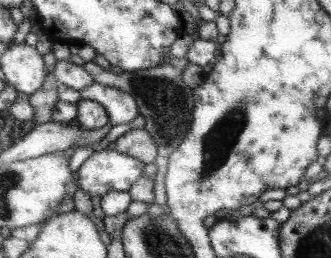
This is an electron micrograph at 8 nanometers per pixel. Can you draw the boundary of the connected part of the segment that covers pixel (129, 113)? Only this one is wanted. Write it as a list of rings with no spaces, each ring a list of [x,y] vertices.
[[[92,83],[78,94],[82,100],[98,103],[106,111],[111,126],[129,123],[138,116],[135,100],[119,89]]]

